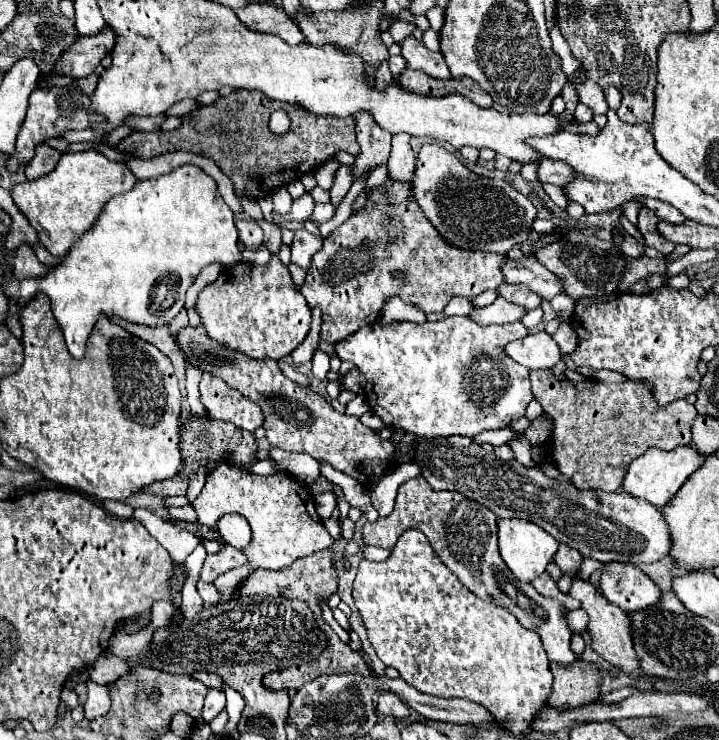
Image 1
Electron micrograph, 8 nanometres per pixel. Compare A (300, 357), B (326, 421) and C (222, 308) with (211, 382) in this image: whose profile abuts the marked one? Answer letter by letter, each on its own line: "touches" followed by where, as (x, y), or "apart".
A: apart
B: touches (238, 391)
C: apart

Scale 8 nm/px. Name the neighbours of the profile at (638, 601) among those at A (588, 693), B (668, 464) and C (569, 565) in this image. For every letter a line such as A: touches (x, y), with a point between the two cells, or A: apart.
A: apart
B: apart
C: apart

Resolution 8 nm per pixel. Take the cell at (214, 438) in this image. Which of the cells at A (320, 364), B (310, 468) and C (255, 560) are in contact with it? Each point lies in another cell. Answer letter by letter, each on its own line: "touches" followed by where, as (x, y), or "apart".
A: apart
B: apart
C: touches (228, 465)

